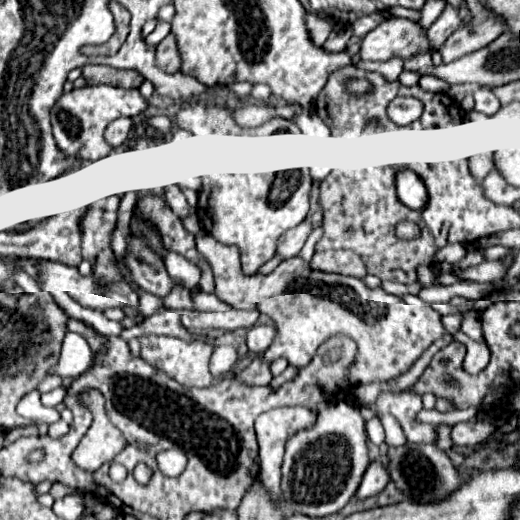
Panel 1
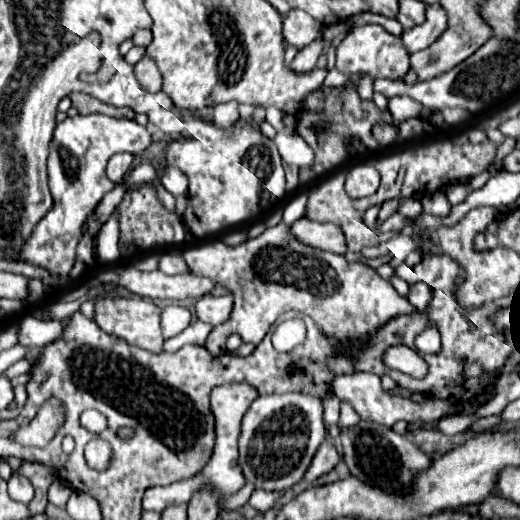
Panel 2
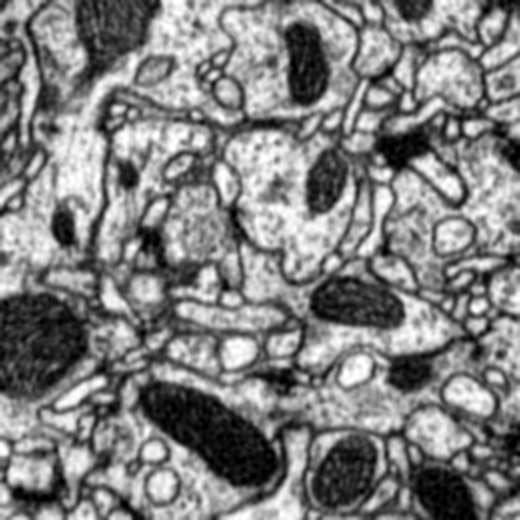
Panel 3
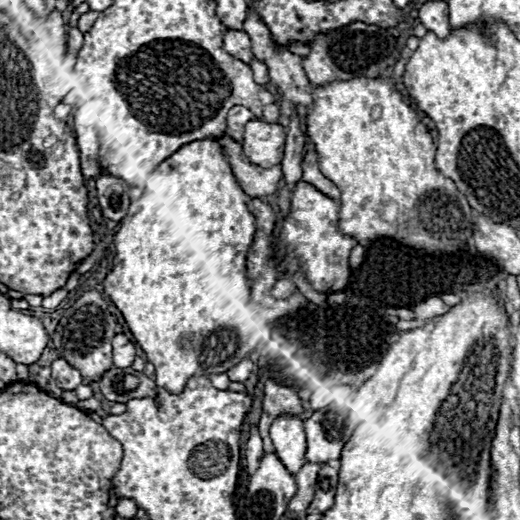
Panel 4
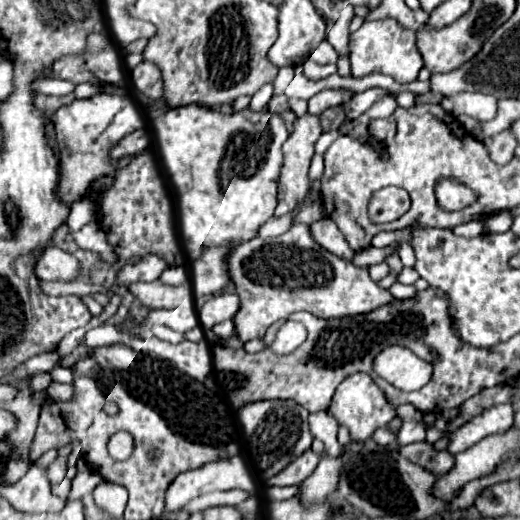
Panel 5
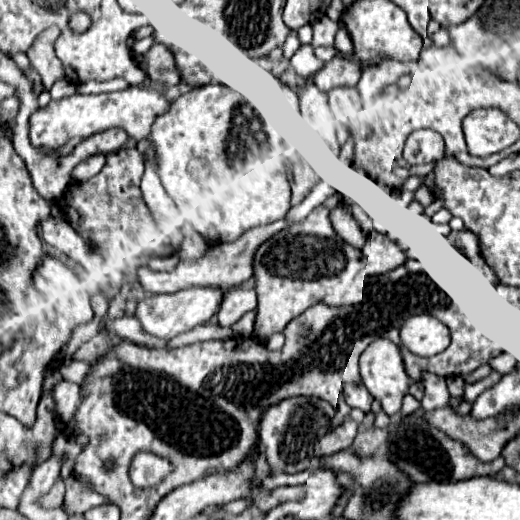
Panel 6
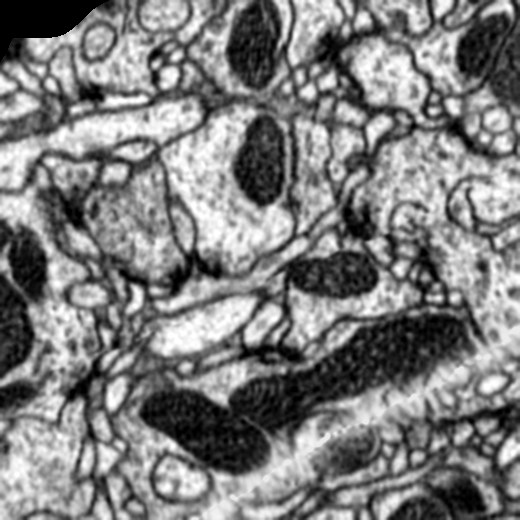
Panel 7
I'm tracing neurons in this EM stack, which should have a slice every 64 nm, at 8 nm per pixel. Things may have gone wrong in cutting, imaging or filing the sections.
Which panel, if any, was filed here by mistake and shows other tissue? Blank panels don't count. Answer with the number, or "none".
4

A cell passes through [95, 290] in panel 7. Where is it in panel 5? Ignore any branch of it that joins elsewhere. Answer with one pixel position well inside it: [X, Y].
[55, 266]

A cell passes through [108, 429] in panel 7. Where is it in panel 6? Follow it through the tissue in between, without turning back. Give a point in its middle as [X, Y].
[68, 399]

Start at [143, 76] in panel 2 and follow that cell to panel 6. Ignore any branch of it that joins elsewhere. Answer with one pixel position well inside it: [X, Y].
[161, 67]

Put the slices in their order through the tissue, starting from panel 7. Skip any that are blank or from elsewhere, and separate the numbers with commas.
7, 6, 5, 3, 2, 1

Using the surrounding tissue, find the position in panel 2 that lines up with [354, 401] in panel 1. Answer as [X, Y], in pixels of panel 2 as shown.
[307, 377]

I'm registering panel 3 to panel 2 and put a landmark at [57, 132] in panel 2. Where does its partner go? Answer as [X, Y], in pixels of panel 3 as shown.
[114, 136]

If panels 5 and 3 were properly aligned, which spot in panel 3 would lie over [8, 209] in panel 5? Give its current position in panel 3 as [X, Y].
[62, 234]

